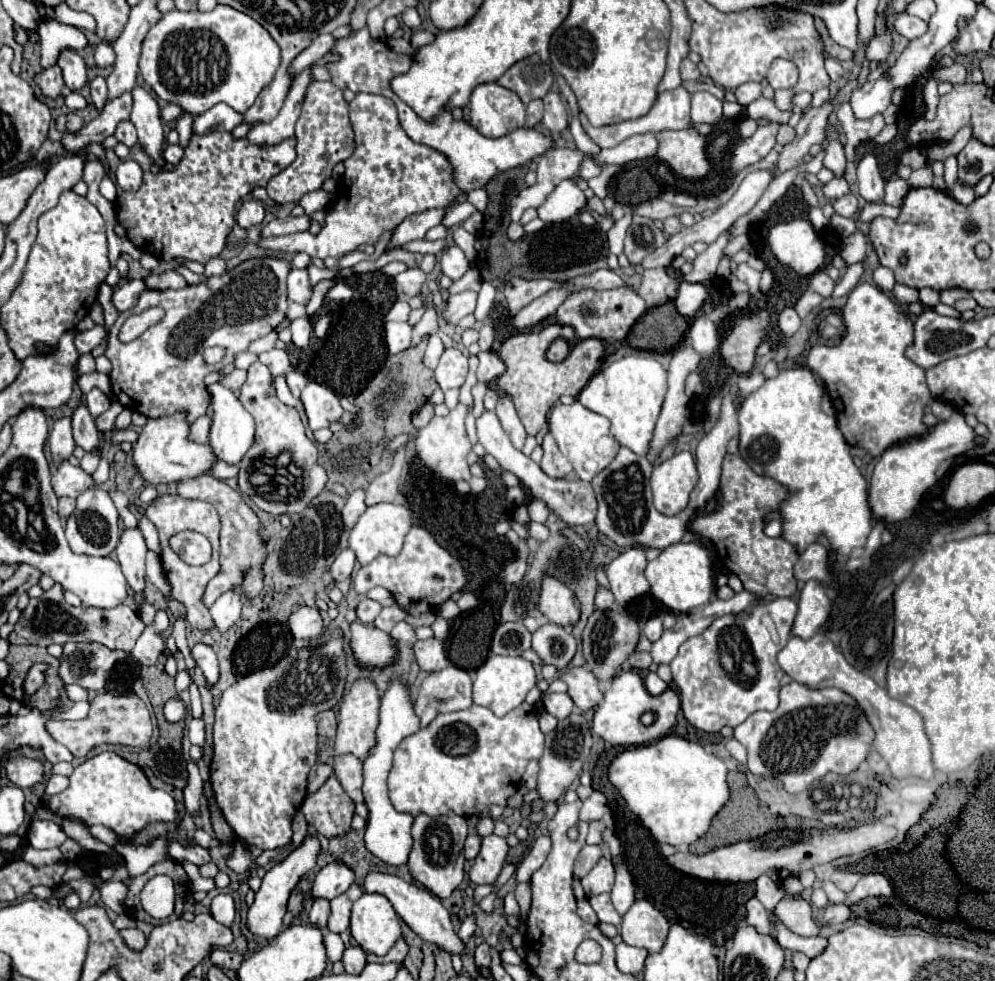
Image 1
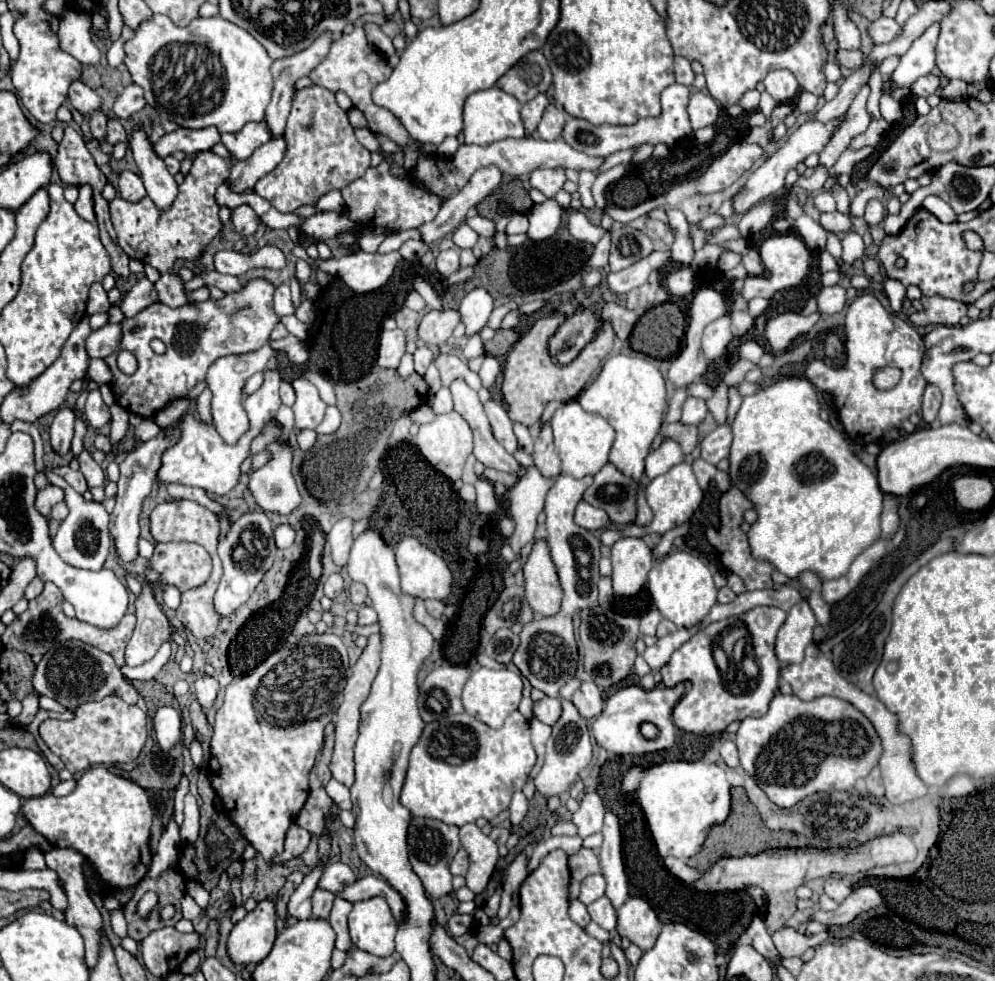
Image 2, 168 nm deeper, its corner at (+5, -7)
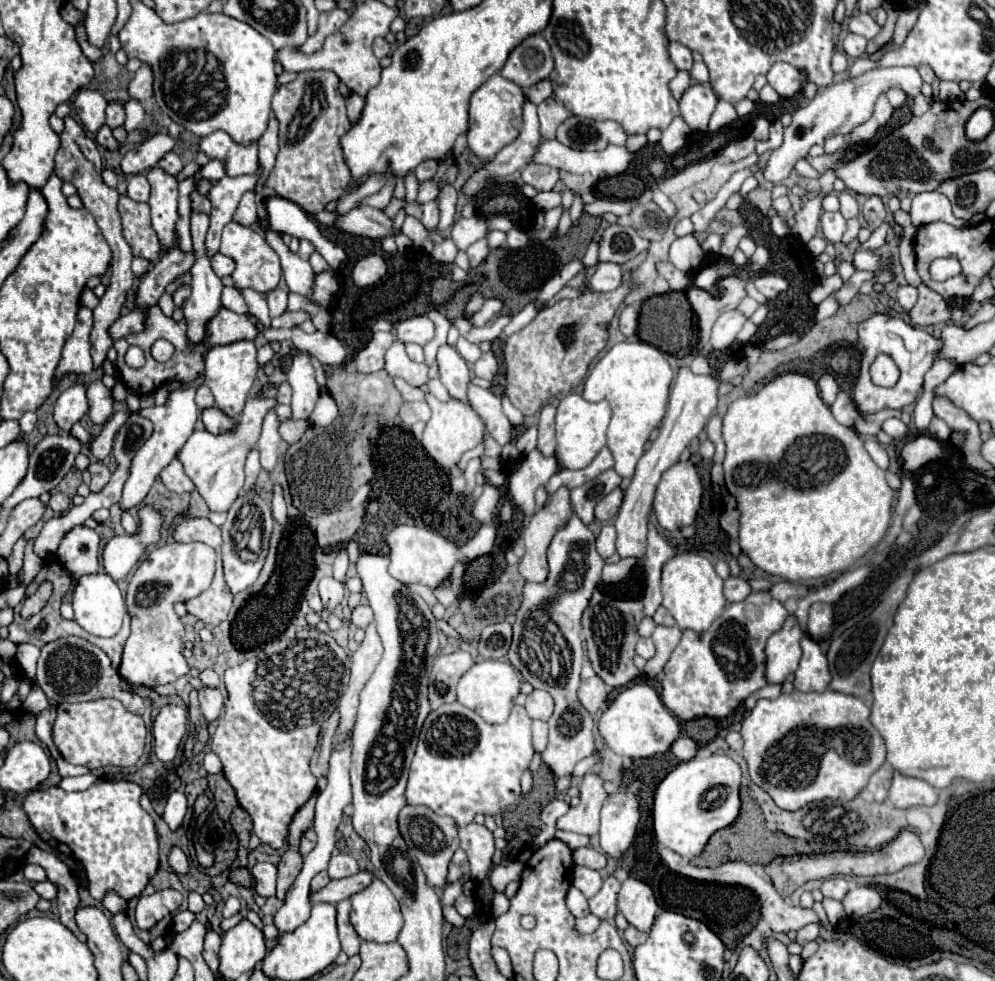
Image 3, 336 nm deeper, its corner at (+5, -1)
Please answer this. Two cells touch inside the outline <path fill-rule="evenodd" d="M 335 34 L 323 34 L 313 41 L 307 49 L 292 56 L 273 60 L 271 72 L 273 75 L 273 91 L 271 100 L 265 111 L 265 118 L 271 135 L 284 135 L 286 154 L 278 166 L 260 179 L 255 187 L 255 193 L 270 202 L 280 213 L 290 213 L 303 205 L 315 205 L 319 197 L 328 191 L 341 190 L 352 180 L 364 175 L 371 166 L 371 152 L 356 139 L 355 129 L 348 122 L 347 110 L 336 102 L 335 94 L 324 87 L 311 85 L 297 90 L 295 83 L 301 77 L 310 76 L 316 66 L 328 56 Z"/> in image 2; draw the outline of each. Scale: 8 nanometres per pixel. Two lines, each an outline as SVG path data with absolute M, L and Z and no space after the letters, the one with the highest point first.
M335 34L320 35L320 38L314 40L307 49L303 49L300 53L295 53L289 57L273 60L271 66L271 72L273 75L273 91L271 100L269 100L269 104L265 111L265 118L271 135L283 135L283 131L292 108L293 97L297 90L295 86L296 81L301 77L310 76L311 71L313 71L316 66L318 66L318 64L328 56L335 37Z
M313 84L311 87L296 90L283 135L287 145L284 159L253 188L255 193L269 201L280 213L294 212L303 205L314 206L319 197L328 191L343 189L352 180L364 175L371 166L371 152L356 139L355 129L348 122L347 110L339 107L335 94L324 87Z

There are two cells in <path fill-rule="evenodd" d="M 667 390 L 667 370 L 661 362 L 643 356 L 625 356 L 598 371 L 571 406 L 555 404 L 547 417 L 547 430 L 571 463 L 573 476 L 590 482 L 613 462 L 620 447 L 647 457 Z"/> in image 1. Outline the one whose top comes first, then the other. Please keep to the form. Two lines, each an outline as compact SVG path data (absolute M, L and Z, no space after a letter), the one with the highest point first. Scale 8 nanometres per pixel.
M625 356L621 360L615 360L605 370L598 371L576 400L592 412L609 418L611 434L620 447L647 457L667 390L667 370L661 366L661 362L643 356Z
M575 400L571 406L555 404L547 420L549 421L547 430L555 439L559 451L571 463L575 478L590 482L599 472L607 468L618 454L620 444L611 434L609 418L585 408L579 400Z

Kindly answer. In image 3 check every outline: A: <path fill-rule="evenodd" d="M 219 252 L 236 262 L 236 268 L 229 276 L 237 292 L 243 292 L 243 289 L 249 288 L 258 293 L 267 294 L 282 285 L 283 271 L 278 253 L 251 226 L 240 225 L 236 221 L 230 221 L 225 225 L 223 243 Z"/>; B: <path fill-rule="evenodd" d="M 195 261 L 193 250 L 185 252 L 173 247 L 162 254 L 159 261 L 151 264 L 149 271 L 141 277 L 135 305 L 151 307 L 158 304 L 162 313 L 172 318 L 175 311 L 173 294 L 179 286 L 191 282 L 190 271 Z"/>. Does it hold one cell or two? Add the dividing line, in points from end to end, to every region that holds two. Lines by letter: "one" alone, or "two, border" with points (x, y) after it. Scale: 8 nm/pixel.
A: one
B: two, border (189, 274), (183, 274), (176, 278), (164, 290), (157, 303)

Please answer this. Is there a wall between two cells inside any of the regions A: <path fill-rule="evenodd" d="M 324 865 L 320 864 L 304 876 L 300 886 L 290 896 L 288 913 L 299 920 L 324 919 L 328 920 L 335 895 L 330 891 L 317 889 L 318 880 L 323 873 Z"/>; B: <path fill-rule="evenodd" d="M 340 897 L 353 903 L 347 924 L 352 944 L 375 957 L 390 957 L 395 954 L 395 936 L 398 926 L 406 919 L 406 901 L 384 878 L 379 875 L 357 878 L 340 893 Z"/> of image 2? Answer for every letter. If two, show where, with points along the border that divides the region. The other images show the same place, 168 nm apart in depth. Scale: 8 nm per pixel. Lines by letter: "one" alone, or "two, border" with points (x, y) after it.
A: two, border (316, 888), (310, 897), (311, 917)
B: two, border (353, 903), (372, 896), (380, 896), (389, 907), (391, 914), (398, 924)

